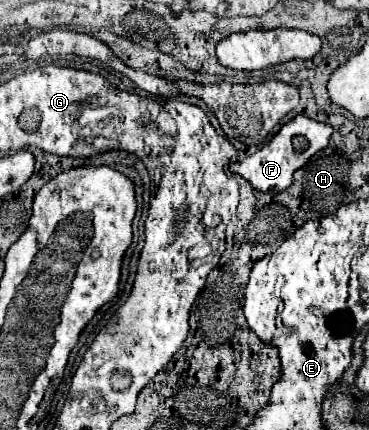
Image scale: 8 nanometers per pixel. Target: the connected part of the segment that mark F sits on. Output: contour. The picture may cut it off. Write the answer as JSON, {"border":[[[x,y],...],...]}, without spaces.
{"border":[[[298,114],[280,128],[280,132],[270,140],[270,144],[266,144],[256,154],[244,158],[242,162],[230,164],[230,170],[234,174],[240,174],[242,178],[246,178],[260,192],[270,192],[270,194],[282,192],[294,182],[294,178],[292,178],[294,172],[298,168],[302,168],[314,154],[318,154],[320,150],[324,150],[328,146],[330,134],[332,134],[332,126]]]}

